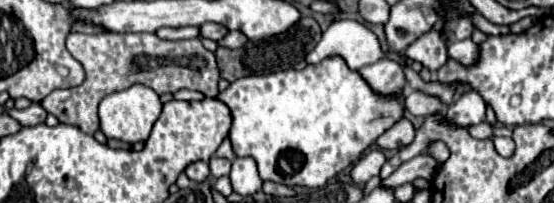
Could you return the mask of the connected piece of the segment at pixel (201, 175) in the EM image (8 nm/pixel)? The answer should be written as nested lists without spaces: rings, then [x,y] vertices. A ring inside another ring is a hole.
[[[203,161],[189,163],[189,167],[185,167],[185,175],[187,175],[191,181],[203,183],[203,181],[207,179],[207,163],[203,163]]]

